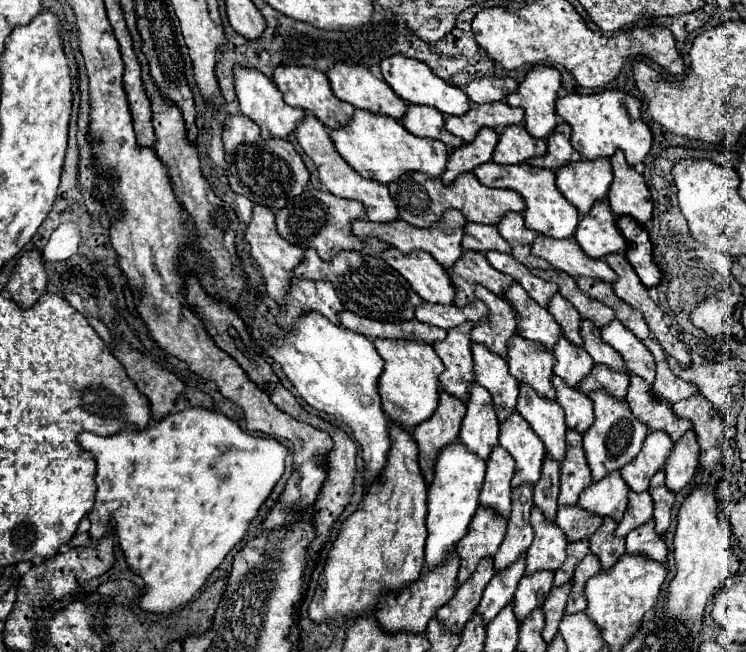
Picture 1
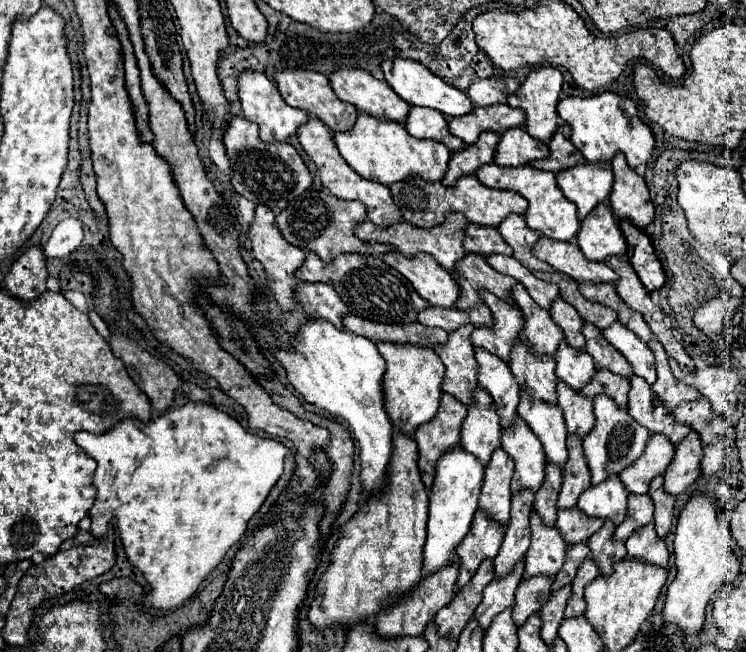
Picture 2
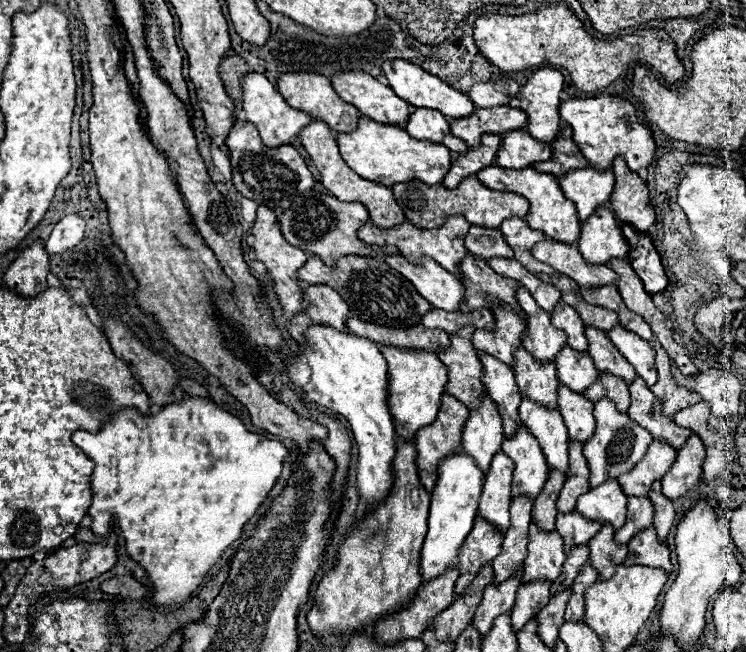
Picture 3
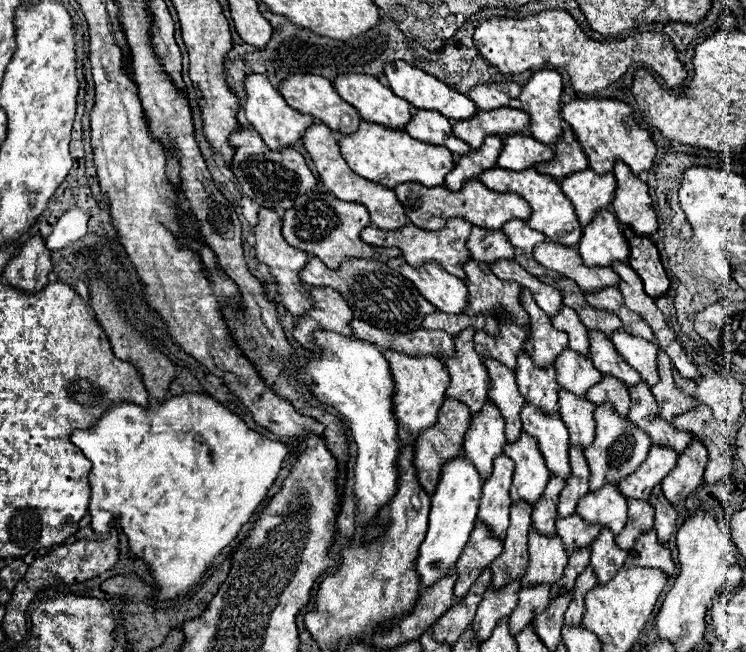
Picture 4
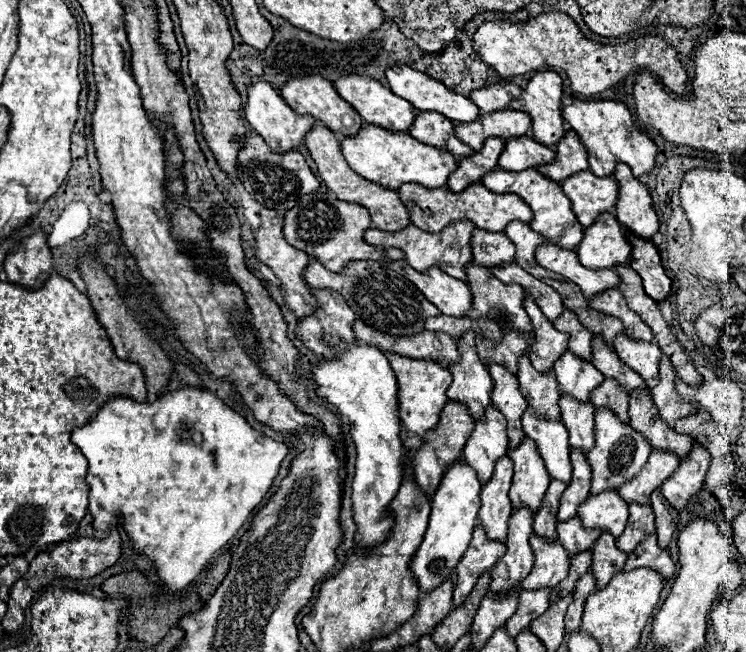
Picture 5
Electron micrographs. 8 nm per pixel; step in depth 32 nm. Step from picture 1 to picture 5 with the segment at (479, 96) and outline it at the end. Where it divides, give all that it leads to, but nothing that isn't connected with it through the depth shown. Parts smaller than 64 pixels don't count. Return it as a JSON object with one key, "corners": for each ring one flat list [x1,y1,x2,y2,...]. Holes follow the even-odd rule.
{"corners":[[492,84,492,86,486,86,486,88,478,88,470,94,470,100,486,114,496,112,496,110,504,110,512,102,508,90,502,84]]}

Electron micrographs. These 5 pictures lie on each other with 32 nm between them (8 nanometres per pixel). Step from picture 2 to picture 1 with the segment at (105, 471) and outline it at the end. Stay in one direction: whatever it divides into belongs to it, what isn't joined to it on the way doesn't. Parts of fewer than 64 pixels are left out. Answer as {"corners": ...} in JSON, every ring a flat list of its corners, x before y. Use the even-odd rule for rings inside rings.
{"corners":[[188,406,182,412,172,412,168,416,164,416,162,420,158,420,152,426,146,426,144,430,134,430,132,426,120,430,120,434,112,434,112,436,101,436,92,432,82,432,78,434,78,442,80,446,90,452,98,464,96,468,96,502,94,508,90,510,88,518,90,522,116,522,116,530,118,530,118,540,120,546,124,550,126,562,128,566,138,572,142,576,142,580,146,582,146,592,140,598,140,608,148,610,148,612,174,612,180,606,186,606,202,588,202,584,206,582,206,578,220,566,220,562,224,560,224,556,244,538,250,520,258,514,260,506,266,502,266,498,270,496,272,488,276,486,276,482,282,478,284,474,284,458,288,454,288,448,282,446,276,440,264,440,264,438,254,438,250,434,246,434,234,420,226,418,224,414,218,414,210,408,196,408,196,406]]}

